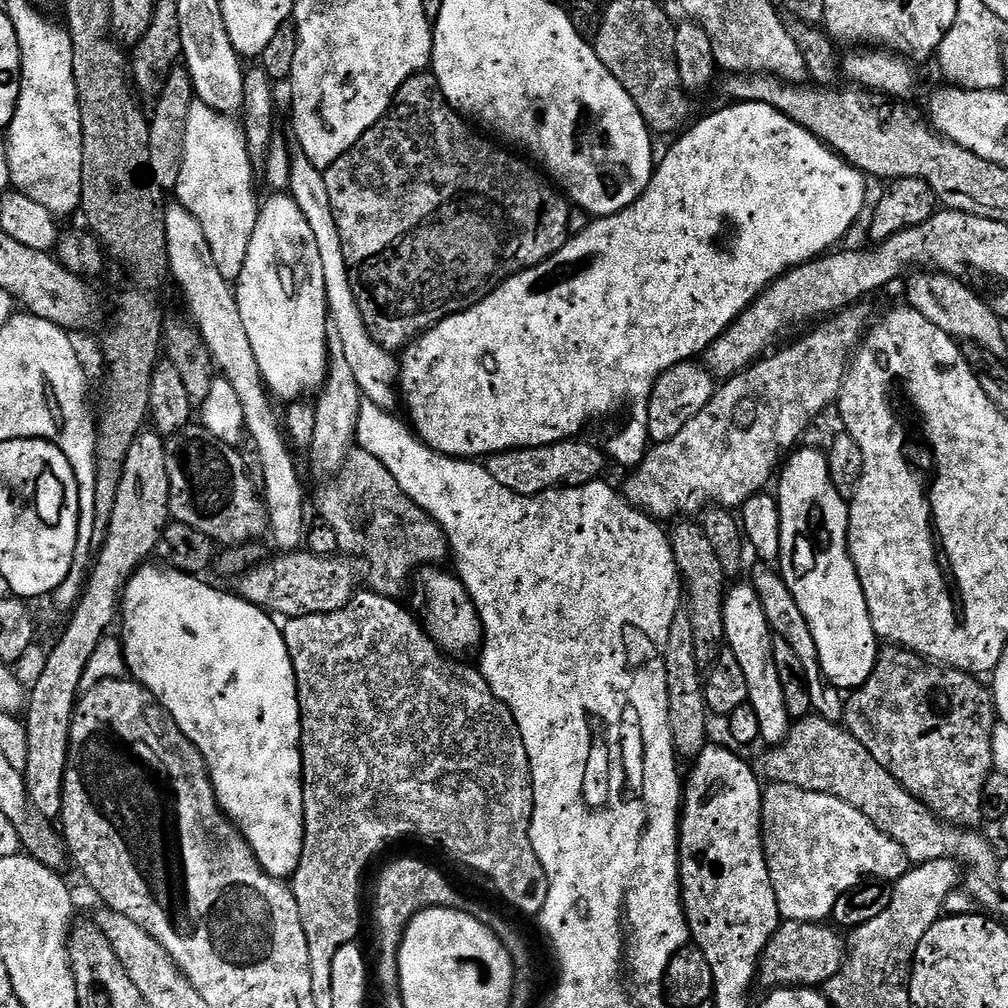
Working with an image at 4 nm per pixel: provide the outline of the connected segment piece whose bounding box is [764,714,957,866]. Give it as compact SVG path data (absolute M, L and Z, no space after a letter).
M808 714L805 720L800 720L797 724L795 721L788 735L767 751L764 756L764 772L769 776L767 779L771 783L789 784L802 790L826 794L848 804L849 807L861 812L868 819L868 823L877 832L887 836L899 851L901 848L912 859L913 865L926 864L934 860L934 844L936 854L950 852L957 861L956 836L952 836L952 826L933 814L918 797L911 796L886 769L878 766L878 762L874 762L874 756L862 746L862 742L858 742L858 738L848 733L847 728L824 720L821 716Z

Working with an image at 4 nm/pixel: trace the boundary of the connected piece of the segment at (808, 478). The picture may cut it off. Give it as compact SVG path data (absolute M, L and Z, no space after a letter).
M802 448L793 451L778 472L778 571L808 623L825 680L833 689L855 690L874 670L878 659L878 637L870 622L852 556L848 553L849 505L832 485L827 455L823 451Z

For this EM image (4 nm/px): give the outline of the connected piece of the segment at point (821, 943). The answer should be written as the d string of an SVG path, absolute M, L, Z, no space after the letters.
M784 920L769 938L768 945L760 955L758 965L759 983L769 984L775 990L781 986L823 986L844 965L846 940L835 927L827 928L824 922Z

